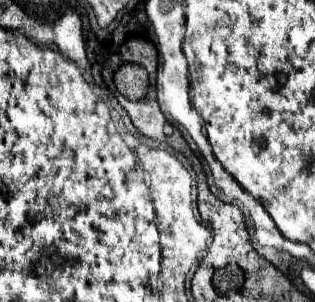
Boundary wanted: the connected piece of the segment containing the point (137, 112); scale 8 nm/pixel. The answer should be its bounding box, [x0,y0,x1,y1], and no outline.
[118,97,166,141]

